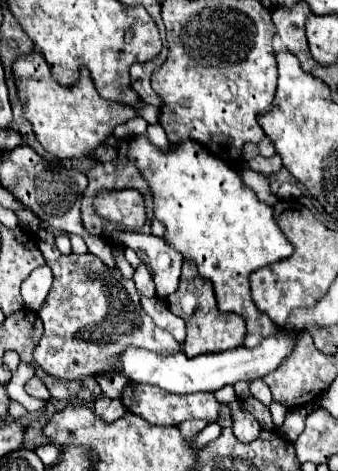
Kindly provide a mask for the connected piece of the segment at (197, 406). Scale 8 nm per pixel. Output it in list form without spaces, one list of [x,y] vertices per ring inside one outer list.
[[[129,383],[123,391],[123,403],[129,411],[141,415],[143,419],[147,419],[149,423],[155,423],[155,425],[163,425],[163,427],[169,427],[169,425],[179,425],[187,419],[205,419],[209,423],[215,423],[217,421],[217,415],[219,415],[219,401],[215,399],[215,395],[211,393],[197,393],[197,395],[173,395],[169,391],[161,391],[159,387],[153,387],[149,383],[141,383],[141,385],[135,385],[135,383]]]

